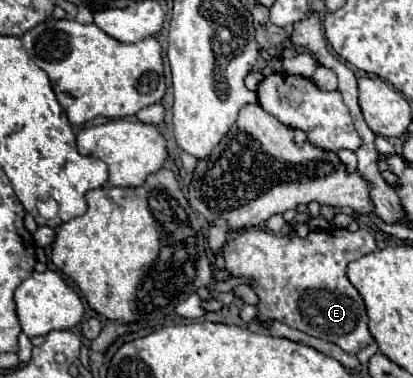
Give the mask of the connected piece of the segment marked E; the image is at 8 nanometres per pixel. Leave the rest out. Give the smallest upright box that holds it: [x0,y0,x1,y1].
[222,227,376,353]

